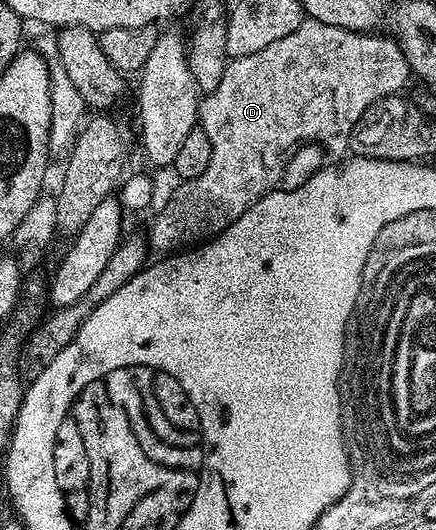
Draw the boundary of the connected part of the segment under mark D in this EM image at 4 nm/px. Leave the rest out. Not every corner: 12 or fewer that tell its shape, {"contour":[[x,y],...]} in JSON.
{"contour":[[309,18],[198,103],[210,165],[146,231],[221,235],[300,143],[343,140],[410,72]]}

